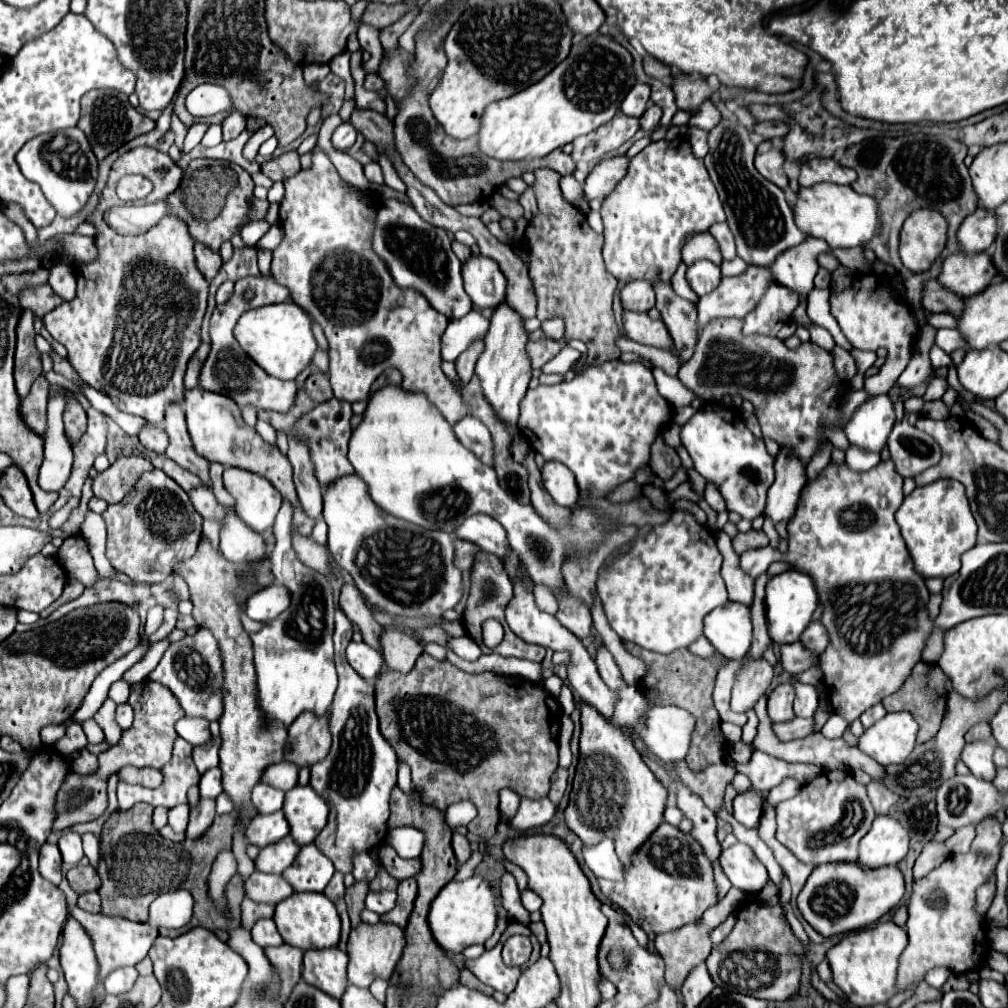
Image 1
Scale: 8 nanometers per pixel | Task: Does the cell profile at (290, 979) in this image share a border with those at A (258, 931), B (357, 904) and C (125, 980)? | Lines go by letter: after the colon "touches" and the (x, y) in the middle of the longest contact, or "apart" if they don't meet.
A: touches (273, 945)
B: apart
C: apart

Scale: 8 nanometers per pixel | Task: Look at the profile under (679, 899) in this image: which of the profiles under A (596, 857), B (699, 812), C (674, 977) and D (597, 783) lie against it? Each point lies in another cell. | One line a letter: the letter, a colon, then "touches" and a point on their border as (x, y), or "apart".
A: touches (615, 881)
B: touches (701, 847)
C: touches (689, 922)
D: touches (641, 846)

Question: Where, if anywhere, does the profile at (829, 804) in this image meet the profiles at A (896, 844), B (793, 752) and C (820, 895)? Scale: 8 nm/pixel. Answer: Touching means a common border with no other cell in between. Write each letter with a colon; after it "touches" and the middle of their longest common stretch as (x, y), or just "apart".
A: touches (863, 836)
B: touches (837, 769)
C: touches (835, 861)

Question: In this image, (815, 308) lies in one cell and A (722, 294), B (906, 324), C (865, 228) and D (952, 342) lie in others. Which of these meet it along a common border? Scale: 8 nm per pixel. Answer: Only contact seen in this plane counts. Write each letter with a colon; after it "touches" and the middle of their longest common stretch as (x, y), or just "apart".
A: apart
B: touches (837, 322)
C: apart
D: apart

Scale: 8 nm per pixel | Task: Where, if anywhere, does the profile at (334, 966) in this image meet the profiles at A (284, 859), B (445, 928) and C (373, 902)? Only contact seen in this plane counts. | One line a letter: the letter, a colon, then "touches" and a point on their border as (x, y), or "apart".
A: apart
B: apart
C: apart

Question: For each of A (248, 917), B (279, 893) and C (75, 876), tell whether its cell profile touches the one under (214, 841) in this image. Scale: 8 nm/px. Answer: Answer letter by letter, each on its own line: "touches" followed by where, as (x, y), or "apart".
A: touches (240, 911)
B: touches (243, 888)
C: touches (99, 878)

